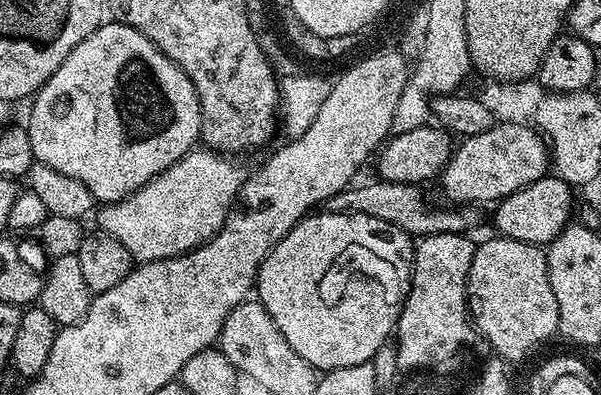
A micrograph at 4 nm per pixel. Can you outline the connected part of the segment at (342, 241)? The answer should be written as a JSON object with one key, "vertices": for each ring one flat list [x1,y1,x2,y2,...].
{"vertices":[[319,210,314,214,304,216,297,222,297,226,293,226,293,230,289,230,289,234,285,234,285,238,281,238,273,246,273,250,259,267,257,299,265,306,265,310,269,310,273,322,277,322,277,330,285,334,285,342,289,342,289,346,293,346,293,350,297,350,297,354,301,354,301,358,305,358,305,362,309,362,312,368,330,370,341,366,366,364,373,359,382,344,388,343,389,337,399,323,399,311,403,309,403,301,407,299,407,291,411,289,412,259,412,237,402,232,397,226,389,222,381,222,381,218,369,218,369,214,357,214,356,212,333,214]]}

